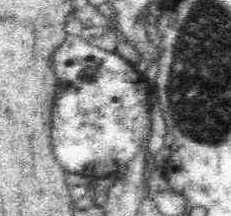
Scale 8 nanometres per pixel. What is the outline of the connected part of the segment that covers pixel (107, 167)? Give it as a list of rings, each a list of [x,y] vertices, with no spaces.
[[[69,36],[63,40],[63,44],[57,48],[54,54],[54,69],[59,77],[59,88],[55,94],[55,102],[52,108],[53,124],[51,127],[52,152],[57,163],[66,172],[75,172],[79,174],[87,174],[93,178],[101,177],[102,175],[118,173],[121,166],[126,166],[131,162],[131,158],[135,158],[135,154],[139,154],[139,147],[149,138],[151,134],[151,122],[149,120],[150,111],[148,110],[148,92],[151,88],[151,83],[147,80],[144,73],[137,71],[131,62],[121,57],[117,51],[109,52],[89,44],[79,36]]]

